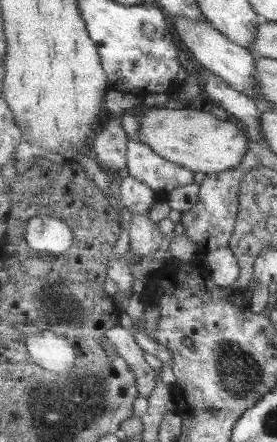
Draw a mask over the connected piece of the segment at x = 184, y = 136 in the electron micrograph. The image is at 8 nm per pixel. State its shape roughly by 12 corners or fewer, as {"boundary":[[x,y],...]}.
{"boundary":[[152,107],[138,140],[204,174],[235,171],[251,142],[209,109]]}

